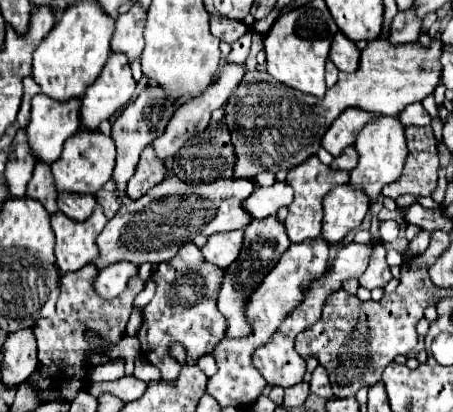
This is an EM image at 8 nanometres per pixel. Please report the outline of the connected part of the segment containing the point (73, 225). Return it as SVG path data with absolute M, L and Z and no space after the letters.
M97 205L93 211L93 217L83 223L71 221L61 211L51 217L51 229L57 239L55 257L57 257L57 267L61 275L69 271L77 271L99 257L95 239L103 231L105 223L107 223L107 217L103 215L101 205Z

